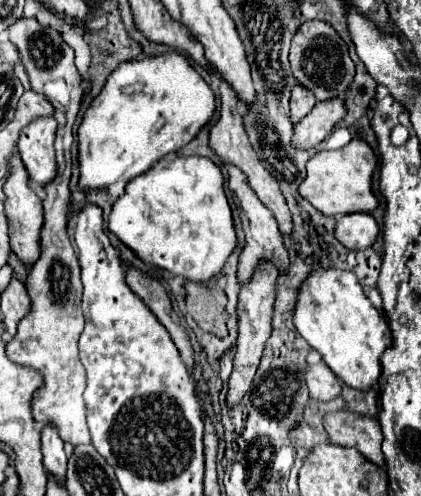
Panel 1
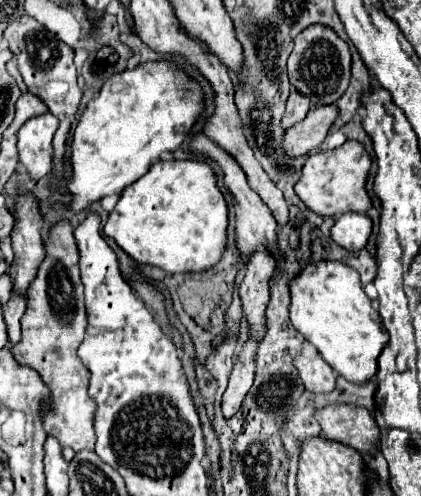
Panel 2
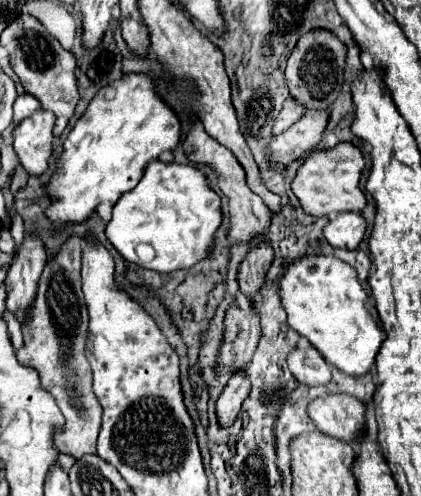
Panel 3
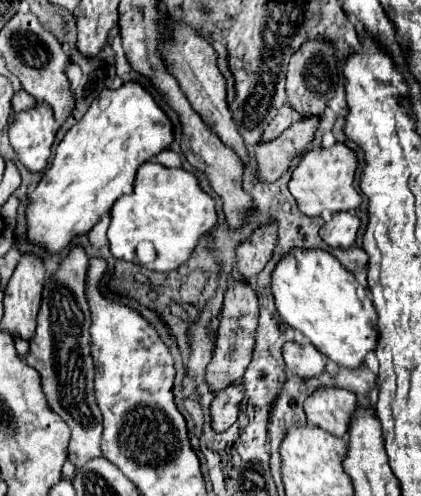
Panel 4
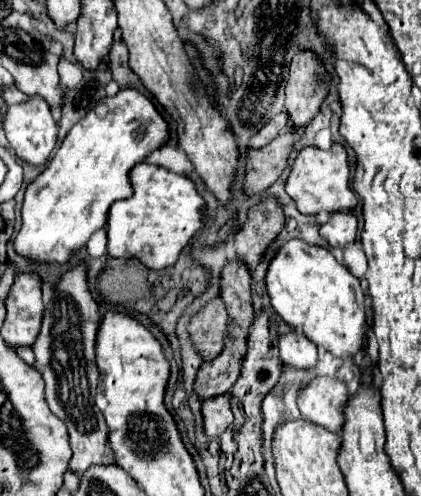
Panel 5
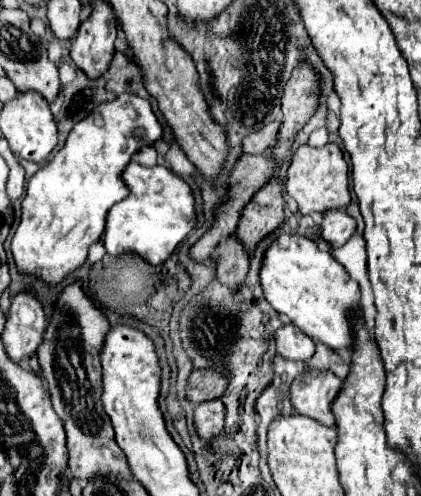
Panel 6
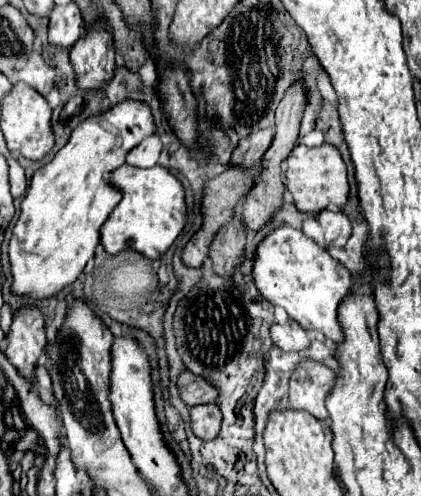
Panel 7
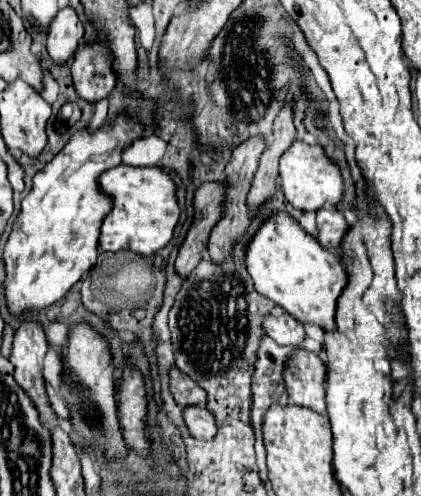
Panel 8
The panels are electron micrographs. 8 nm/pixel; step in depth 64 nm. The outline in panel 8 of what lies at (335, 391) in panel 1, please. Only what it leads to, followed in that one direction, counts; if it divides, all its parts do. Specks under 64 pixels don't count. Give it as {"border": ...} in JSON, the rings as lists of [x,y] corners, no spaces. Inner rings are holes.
{"border":[[[286,312],[280,318],[268,314],[264,318],[264,330],[280,346],[294,346],[296,348],[304,342],[304,326]]]}

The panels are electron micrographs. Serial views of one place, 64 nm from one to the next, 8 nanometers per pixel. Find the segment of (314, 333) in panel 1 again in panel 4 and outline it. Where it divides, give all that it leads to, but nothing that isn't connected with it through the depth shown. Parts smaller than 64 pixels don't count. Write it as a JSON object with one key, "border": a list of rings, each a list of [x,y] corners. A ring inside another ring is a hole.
{"border":[[[292,248],[272,274],[272,292],[282,320],[302,332],[328,360],[356,370],[378,344],[376,308],[356,276],[326,250]]]}

